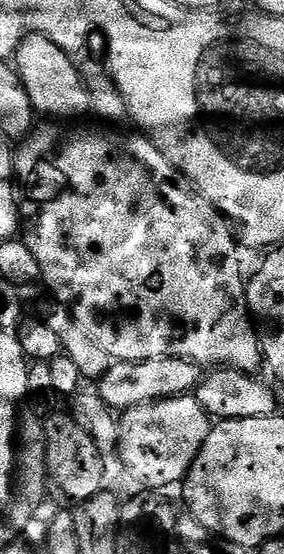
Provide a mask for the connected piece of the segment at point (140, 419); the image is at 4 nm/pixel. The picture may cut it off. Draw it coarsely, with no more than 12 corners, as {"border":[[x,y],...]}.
{"border":[[196,395],[120,413],[119,460],[149,490],[184,481],[211,417]]}

